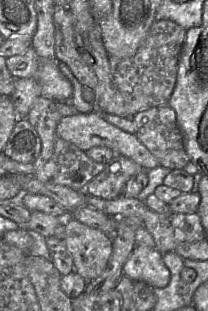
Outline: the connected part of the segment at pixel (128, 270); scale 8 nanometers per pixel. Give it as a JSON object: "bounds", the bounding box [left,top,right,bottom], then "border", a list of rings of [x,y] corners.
{"bounds":[123,245,170,288],"border":[[[136,245],[123,266],[123,274],[134,282],[141,281],[153,288],[163,288],[169,284],[170,271],[162,256],[156,249]]]}

